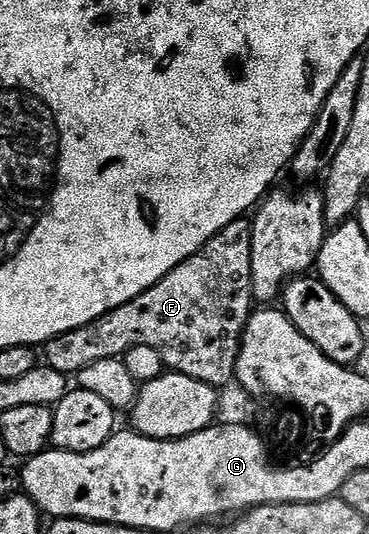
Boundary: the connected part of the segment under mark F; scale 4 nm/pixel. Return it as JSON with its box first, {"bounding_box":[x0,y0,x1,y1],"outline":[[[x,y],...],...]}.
{"bounding_box":[41,217,253,389],"outline":[[[244,217],[225,225],[225,229],[214,235],[196,255],[177,265],[177,269],[157,281],[157,285],[133,297],[133,301],[105,313],[89,325],[81,325],[81,329],[69,329],[69,333],[61,333],[42,344],[41,355],[42,358],[43,355],[47,358],[44,359],[46,366],[57,369],[57,373],[62,375],[75,377],[81,369],[85,369],[85,365],[93,365],[93,361],[118,359],[137,345],[149,345],[149,349],[155,349],[163,358],[164,368],[170,369],[174,374],[193,377],[197,381],[205,381],[210,387],[223,389],[227,382],[235,379],[243,331],[253,314],[252,257],[251,219]]]}

